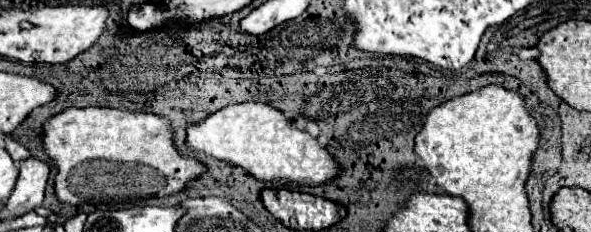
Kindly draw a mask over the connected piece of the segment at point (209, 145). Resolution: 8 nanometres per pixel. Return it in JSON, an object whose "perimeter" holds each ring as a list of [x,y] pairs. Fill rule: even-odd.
{"perimeter":[[[242,102],[242,104],[230,104],[218,112],[208,114],[200,122],[192,122],[186,126],[186,148],[192,152],[202,152],[206,156],[218,158],[222,162],[228,162],[232,166],[238,166],[246,170],[256,180],[270,180],[270,182],[302,182],[310,180],[312,184],[326,184],[338,174],[336,160],[328,154],[326,148],[320,148],[316,138],[312,138],[308,132],[292,128],[290,122],[282,116],[280,110],[262,104],[262,102]]]}

